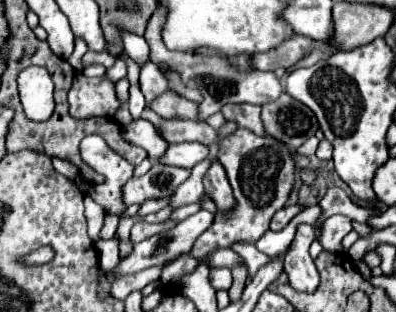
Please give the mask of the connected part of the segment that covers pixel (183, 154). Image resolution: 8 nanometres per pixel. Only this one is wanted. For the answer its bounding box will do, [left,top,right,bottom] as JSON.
[161,143,209,167]

